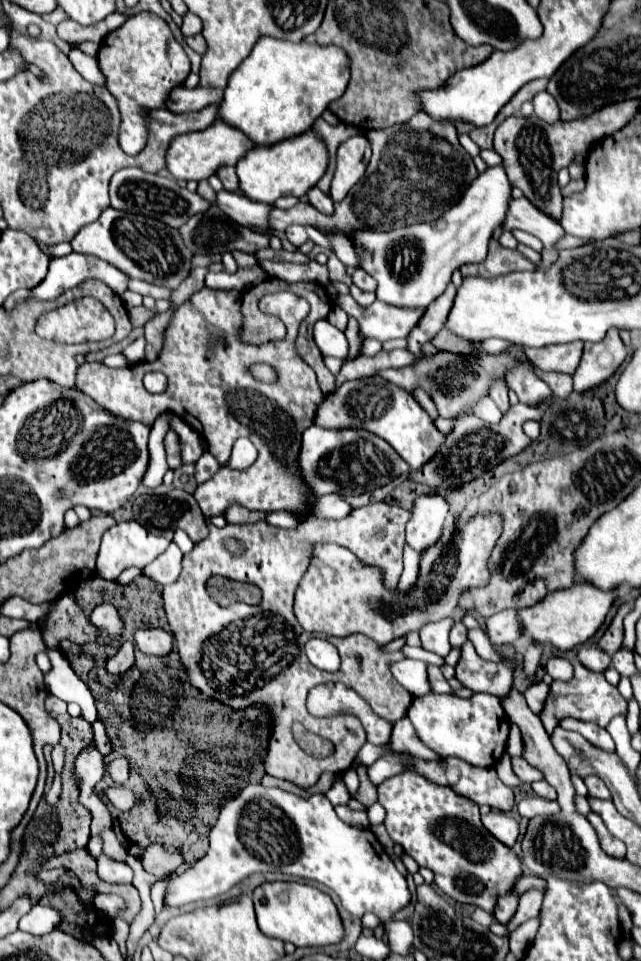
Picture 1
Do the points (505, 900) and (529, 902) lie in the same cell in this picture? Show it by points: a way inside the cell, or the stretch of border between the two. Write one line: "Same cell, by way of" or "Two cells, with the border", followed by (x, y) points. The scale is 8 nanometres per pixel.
Two cells, with the border (506, 925), (508, 924), (508, 921), (512, 919), (512, 917), (514, 916), (514, 913), (516, 913), (519, 898)

